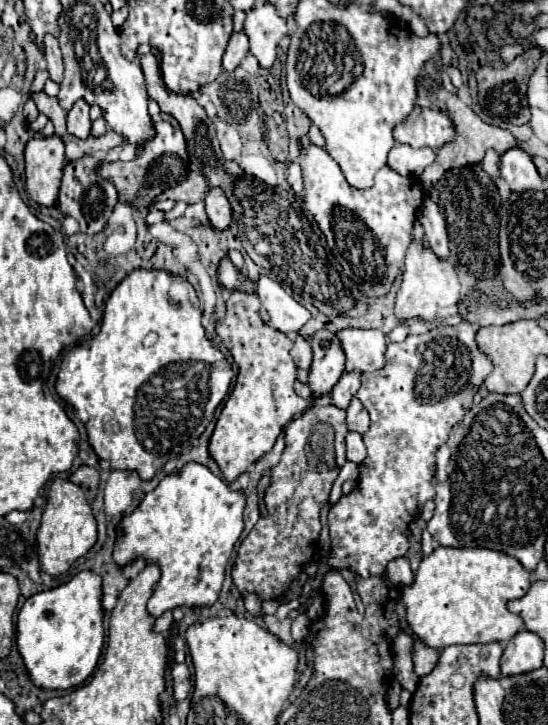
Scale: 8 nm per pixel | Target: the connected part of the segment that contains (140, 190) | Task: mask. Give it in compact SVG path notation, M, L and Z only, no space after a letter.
M166 120L154 122L154 126L156 126L156 136L150 142L146 142L146 146L142 146L142 150L138 150L138 154L132 162L114 162L114 164L106 164L106 166L102 166L102 170L98 170L104 178L110 178L116 184L120 200L130 202L130 204L138 206L140 210L148 208L150 202L160 192L182 182L180 178L188 172L186 138L184 138L180 126L174 126Z

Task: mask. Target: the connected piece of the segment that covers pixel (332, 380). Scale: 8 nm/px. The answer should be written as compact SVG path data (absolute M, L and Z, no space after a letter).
M318 330L312 336L312 350L314 350L314 362L308 376L308 386L314 396L326 394L332 390L332 386L338 382L340 374L344 372L344 350L340 344L340 338L336 332L330 330Z

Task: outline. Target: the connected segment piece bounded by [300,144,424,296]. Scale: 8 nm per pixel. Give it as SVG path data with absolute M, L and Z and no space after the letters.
M314 144L302 148L300 164L304 176L304 206L326 236L328 248L342 264L342 270L360 284L362 292L370 296L388 294L396 274L402 272L404 254L412 240L412 224L424 198L420 180L400 176L390 170L390 166L384 166L372 188L352 188L330 154Z

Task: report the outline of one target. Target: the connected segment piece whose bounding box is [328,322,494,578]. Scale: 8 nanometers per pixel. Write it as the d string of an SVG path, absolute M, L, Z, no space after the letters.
M462 322L444 328L436 326L420 336L408 336L400 344L388 344L384 368L362 374L362 386L356 392L356 398L368 410L372 420L370 430L364 434L368 456L360 466L358 488L354 488L346 498L340 498L328 514L332 566L350 568L362 578L368 578L374 574L382 574L392 558L404 556L408 552L408 524L420 516L424 502L432 500L436 494L436 450L448 440L450 430L470 410L476 388L482 386L484 378L494 368L492 360L478 348L476 332L476 324Z

